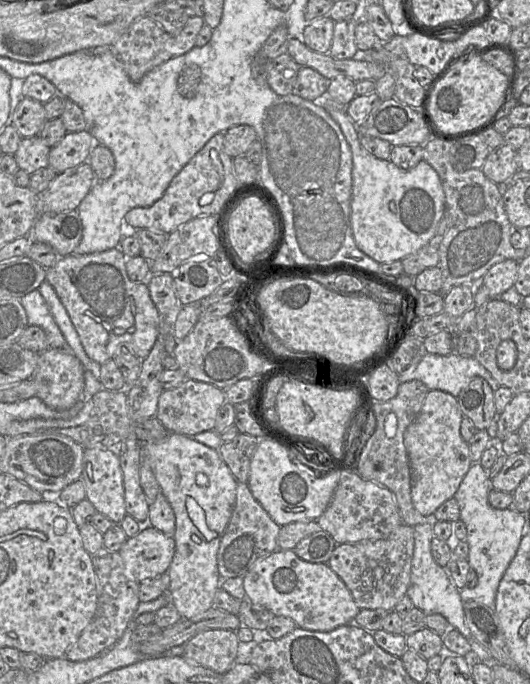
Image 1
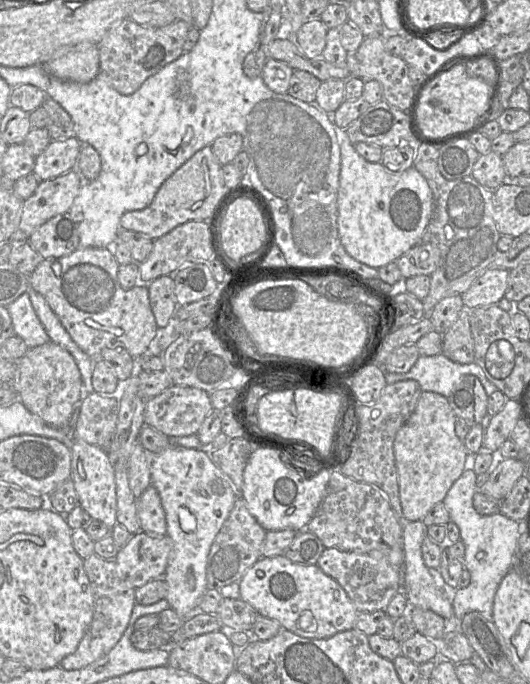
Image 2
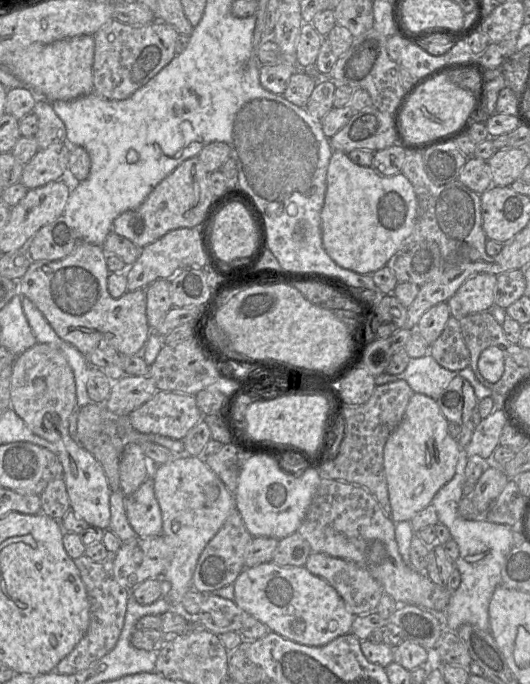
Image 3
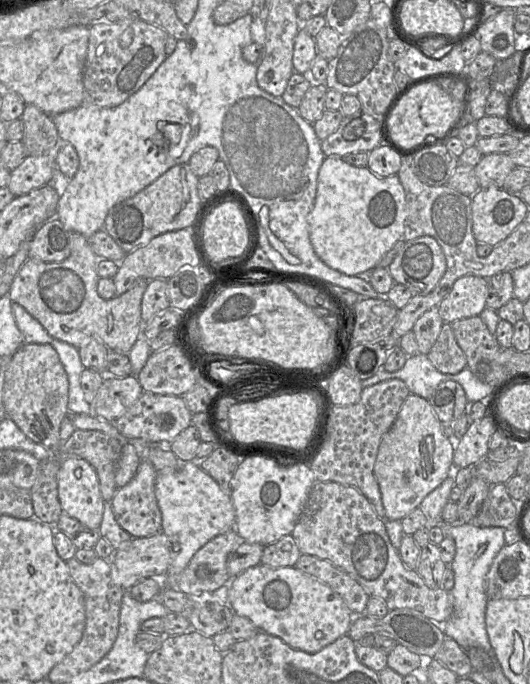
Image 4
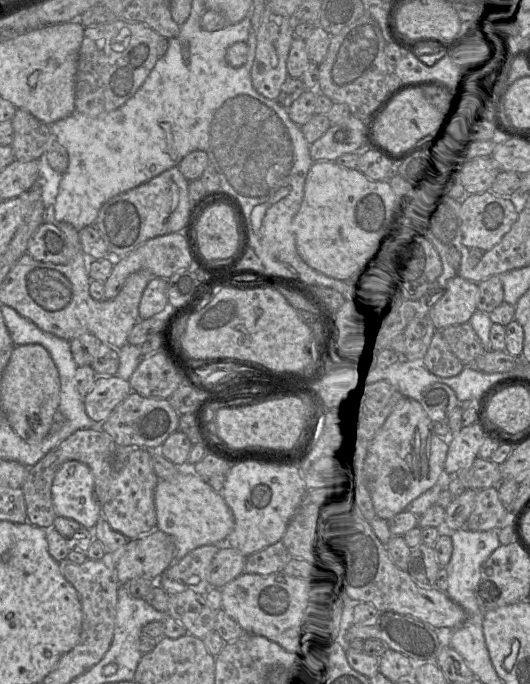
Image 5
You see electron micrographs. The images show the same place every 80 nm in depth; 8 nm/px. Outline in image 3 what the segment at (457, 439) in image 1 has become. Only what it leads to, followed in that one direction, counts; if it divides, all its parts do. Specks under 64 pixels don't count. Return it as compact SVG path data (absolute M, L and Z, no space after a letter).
M414 393L401 422L388 437L384 446L383 464L391 508L390 518L394 522L410 521L415 514L431 505L437 492L456 474L456 465L461 456L462 448L448 434L447 424L448 421L441 413L434 398Z

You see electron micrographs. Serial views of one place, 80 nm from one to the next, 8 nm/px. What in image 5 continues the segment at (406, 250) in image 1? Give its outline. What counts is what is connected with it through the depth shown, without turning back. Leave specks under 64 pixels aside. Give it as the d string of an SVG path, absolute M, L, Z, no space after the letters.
M317 161L314 162L307 174L304 193L301 206L293 218L292 231L295 238L296 249L301 259L314 270L335 278L337 280L355 280L358 278L362 269L371 261L371 259L380 251L384 245L390 241L391 224L394 215L394 205L392 200L392 192L389 181L373 181L364 176L357 169L347 169L339 166L334 161Z

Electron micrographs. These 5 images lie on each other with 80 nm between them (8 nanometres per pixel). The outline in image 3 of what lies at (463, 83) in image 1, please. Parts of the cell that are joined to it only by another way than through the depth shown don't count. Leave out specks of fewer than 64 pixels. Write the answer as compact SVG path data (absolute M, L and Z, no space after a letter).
M447 75L438 76L416 89L399 112L396 124L401 140L416 147L458 128L466 119L473 98L462 87L452 83Z

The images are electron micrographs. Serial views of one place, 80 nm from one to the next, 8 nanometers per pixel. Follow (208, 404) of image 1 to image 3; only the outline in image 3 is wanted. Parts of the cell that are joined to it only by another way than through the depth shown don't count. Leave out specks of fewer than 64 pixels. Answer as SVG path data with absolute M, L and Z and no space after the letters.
M157 391L128 415L134 431L175 440L182 440L202 418L195 395L165 391Z

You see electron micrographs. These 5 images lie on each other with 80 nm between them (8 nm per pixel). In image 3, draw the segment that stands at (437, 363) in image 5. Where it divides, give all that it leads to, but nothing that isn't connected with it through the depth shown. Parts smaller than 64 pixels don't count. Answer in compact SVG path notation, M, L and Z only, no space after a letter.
M450 317L440 336L429 346L429 354L437 363L459 371L469 366L470 352L466 346L459 319Z

